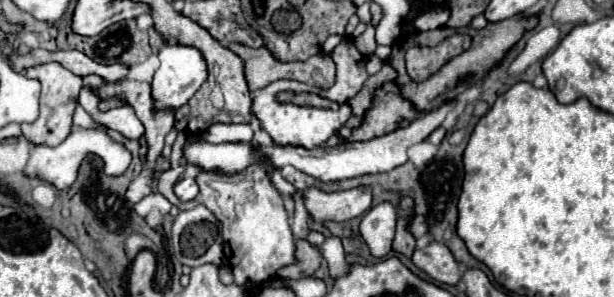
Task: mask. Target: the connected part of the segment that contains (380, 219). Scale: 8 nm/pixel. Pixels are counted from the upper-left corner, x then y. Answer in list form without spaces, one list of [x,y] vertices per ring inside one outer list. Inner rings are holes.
[[[391,201],[371,207],[361,221],[361,235],[367,241],[375,257],[385,257],[391,253],[391,243],[395,235],[397,211]]]

